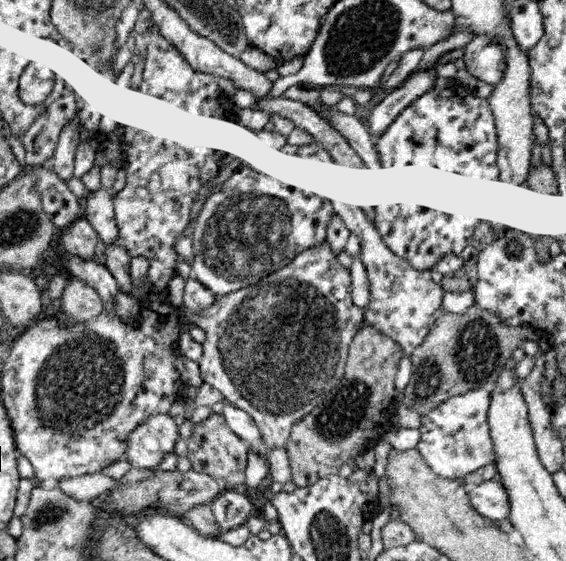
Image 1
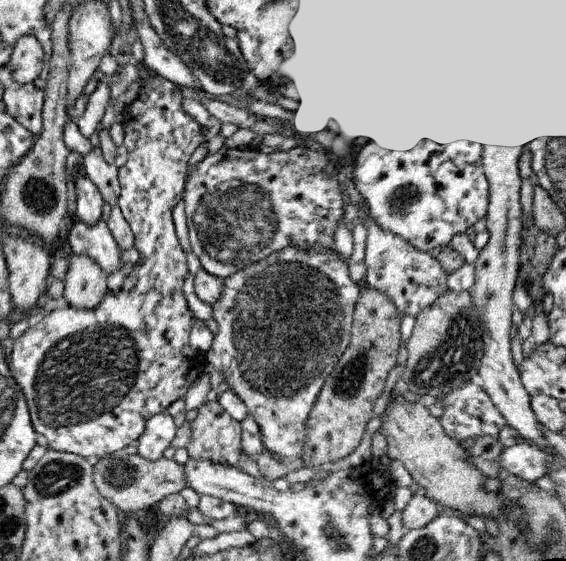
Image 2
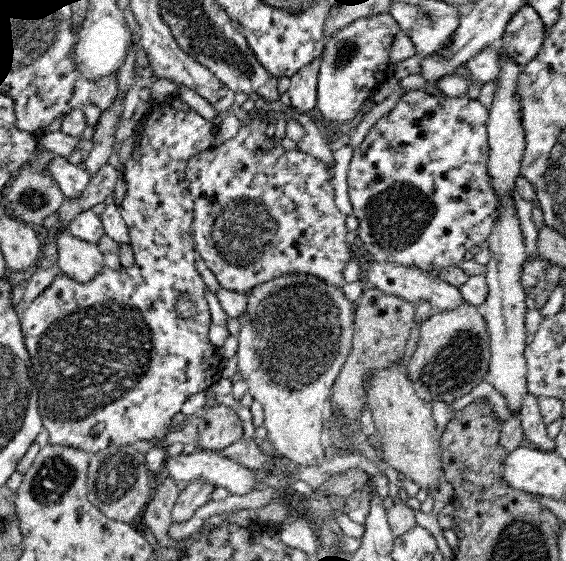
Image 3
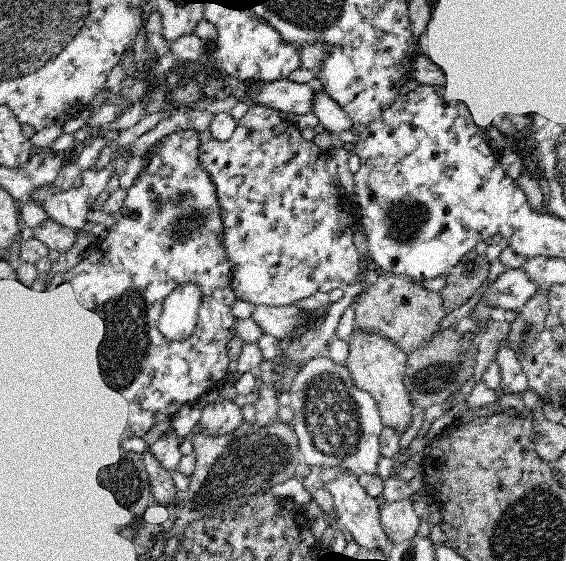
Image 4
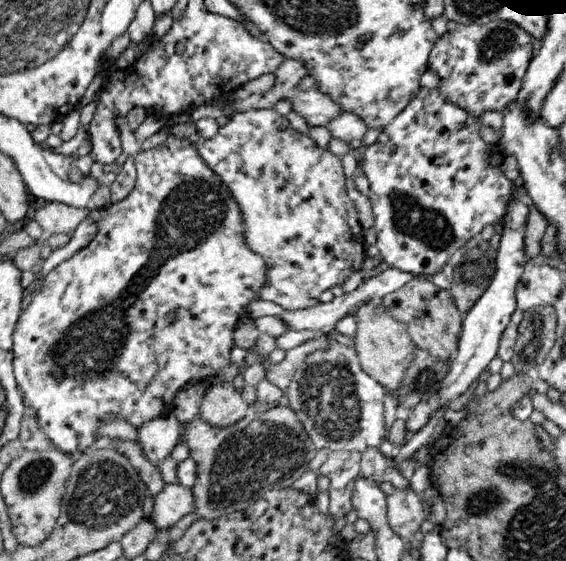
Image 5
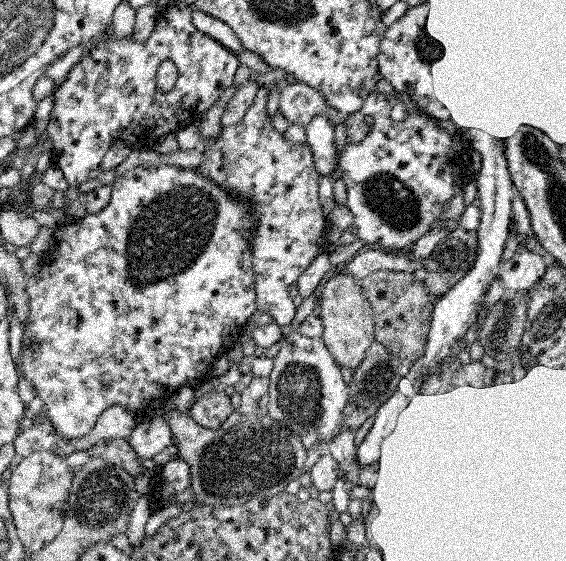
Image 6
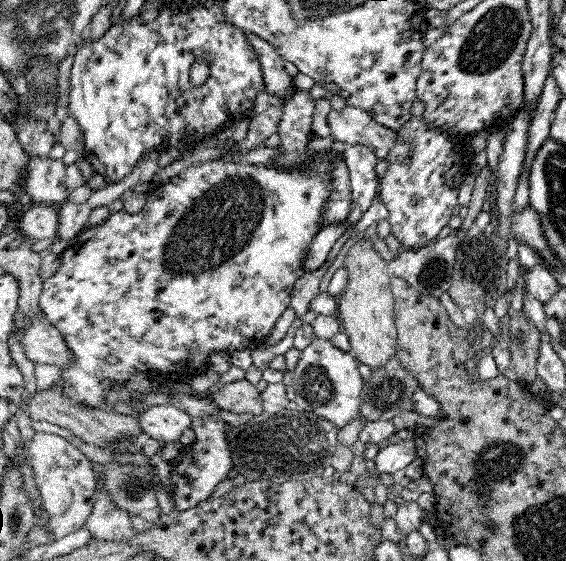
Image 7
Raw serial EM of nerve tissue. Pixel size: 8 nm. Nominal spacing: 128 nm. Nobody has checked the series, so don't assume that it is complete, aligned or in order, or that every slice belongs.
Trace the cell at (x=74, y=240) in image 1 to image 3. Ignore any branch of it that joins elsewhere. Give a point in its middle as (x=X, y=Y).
(x=74, y=180)

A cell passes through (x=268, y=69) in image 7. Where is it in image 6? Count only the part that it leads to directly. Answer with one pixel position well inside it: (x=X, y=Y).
(x=224, y=34)

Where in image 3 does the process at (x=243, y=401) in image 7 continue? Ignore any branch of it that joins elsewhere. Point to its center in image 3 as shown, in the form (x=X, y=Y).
(x=219, y=427)

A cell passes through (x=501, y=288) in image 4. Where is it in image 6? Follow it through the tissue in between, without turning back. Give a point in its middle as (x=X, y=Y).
(x=523, y=272)

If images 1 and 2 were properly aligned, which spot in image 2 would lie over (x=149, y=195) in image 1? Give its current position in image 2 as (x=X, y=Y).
(x=147, y=178)

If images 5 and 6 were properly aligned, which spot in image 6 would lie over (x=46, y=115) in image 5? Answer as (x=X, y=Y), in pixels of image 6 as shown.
(x=12, y=129)

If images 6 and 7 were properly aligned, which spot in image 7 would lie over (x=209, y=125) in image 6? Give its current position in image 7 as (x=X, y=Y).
(x=243, y=125)

